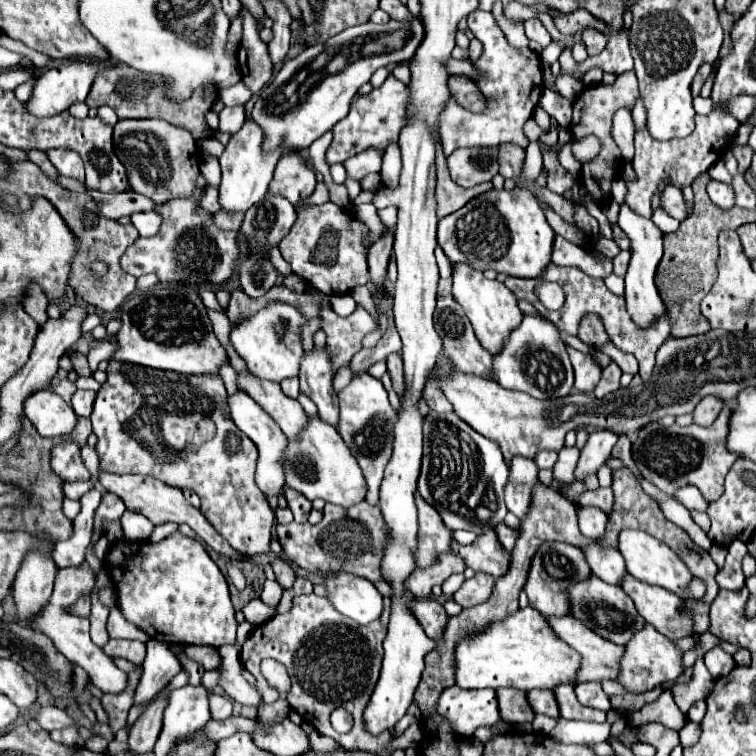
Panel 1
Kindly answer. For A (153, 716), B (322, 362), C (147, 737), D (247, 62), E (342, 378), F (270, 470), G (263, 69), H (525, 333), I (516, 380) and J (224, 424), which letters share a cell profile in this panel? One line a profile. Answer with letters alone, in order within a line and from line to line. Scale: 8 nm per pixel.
A C
B
D G
E
F
H I
J

